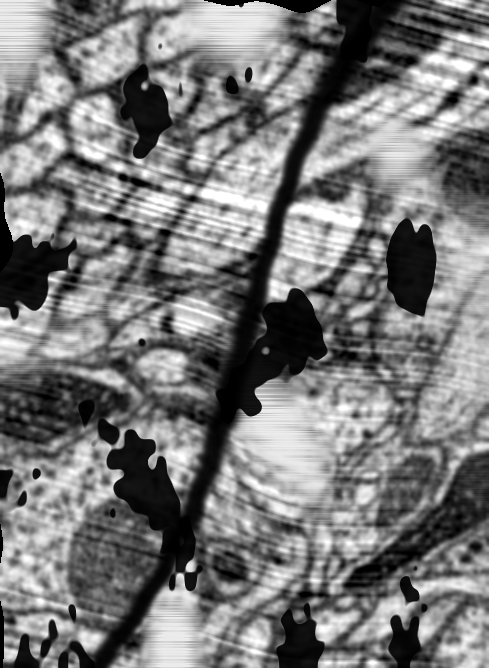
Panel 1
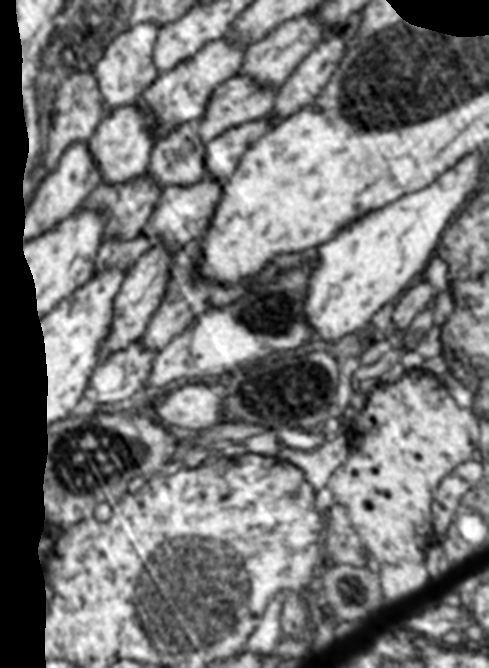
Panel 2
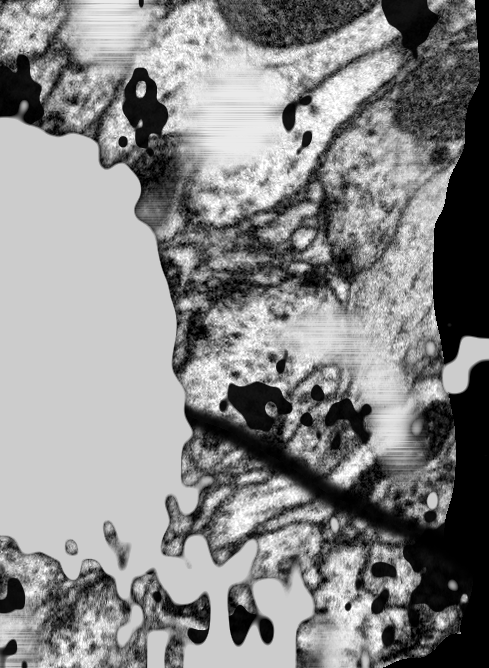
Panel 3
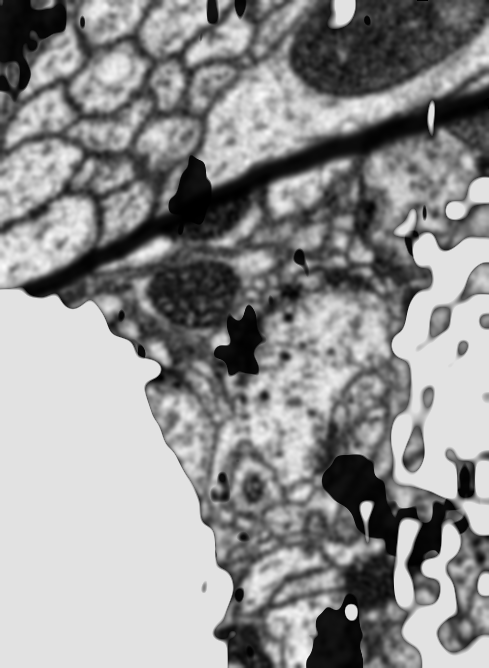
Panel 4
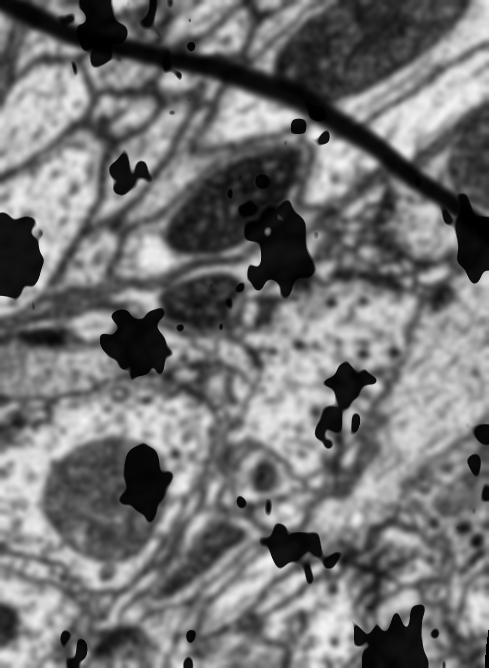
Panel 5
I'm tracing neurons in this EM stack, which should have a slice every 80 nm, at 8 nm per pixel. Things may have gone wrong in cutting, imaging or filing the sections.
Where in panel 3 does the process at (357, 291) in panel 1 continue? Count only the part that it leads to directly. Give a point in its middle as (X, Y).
(283, 228)

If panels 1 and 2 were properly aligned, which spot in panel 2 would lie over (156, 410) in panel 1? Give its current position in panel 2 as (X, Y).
(203, 458)

